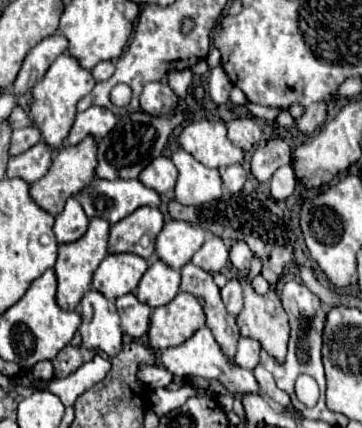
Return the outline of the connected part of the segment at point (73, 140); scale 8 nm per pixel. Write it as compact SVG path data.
M89 107L77 113L73 129L69 133L69 143L77 145L85 135L91 135L93 139L103 139L103 135L107 135L111 127L115 127L115 123L117 119L111 111L103 107Z

